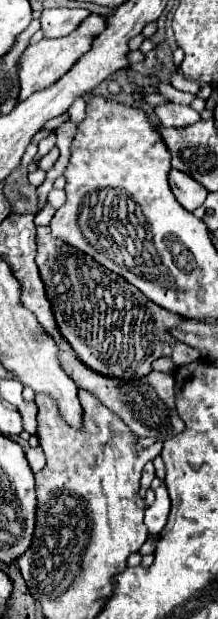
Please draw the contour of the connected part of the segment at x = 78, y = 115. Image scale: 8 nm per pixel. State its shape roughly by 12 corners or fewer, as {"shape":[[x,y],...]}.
{"shape":[[77,98],[68,109],[70,120],[79,123],[85,118],[87,103]]}

